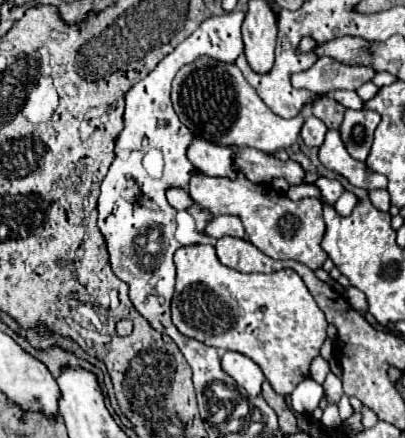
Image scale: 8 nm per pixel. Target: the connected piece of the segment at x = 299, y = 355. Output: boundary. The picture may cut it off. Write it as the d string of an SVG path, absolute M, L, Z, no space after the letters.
M212 245L182 247L176 251L174 263L178 269L178 277L176 277L176 293L172 297L172 323L178 327L182 335L198 339L200 343L210 347L236 351L250 357L254 363L260 365L272 389L282 397L290 395L294 387L310 375L308 367L312 359L320 355L320 347L328 337L326 335L328 323L296 271L280 269L270 275L240 273L236 269L222 265Z

